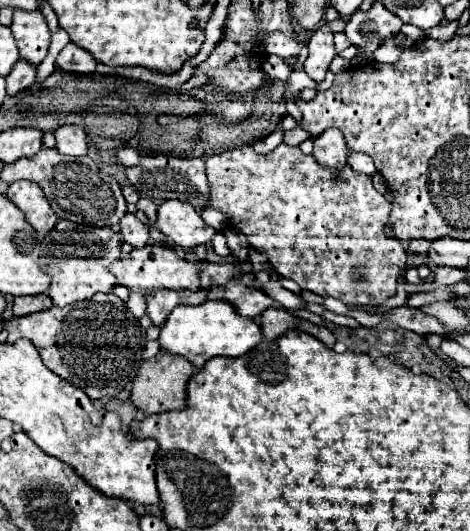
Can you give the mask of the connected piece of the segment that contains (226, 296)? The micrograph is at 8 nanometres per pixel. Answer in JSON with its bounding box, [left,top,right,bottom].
[208,279,278,319]

